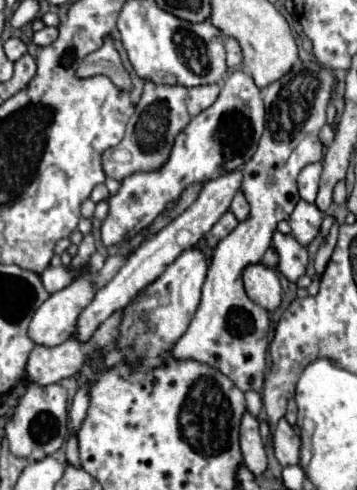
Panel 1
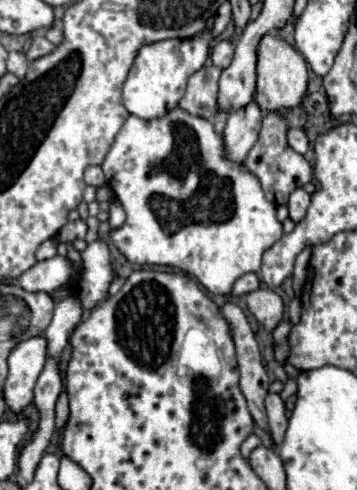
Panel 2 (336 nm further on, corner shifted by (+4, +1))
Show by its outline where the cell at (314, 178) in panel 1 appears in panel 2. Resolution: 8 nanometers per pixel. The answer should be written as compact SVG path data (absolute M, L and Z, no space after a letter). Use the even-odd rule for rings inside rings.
M296 188L292 194L290 194L290 202L288 202L288 210L290 210L290 218L294 222L300 222L306 214L310 206L310 194L306 194L302 188Z

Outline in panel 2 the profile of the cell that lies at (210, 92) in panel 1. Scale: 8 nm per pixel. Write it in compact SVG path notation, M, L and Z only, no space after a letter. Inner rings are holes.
M212 64L194 72L188 78L186 94L178 106L192 116L200 116L200 118L208 118L208 120L214 118L214 114L218 110L216 98L218 98L220 72L222 70Z

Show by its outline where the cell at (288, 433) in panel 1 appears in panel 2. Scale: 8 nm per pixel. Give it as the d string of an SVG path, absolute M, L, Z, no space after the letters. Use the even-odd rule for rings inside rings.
M268 392L266 396L266 412L268 412L268 424L272 430L272 438L276 442L276 446L282 444L286 428L288 428L288 418L286 418L286 410L284 410L284 402L278 394Z

